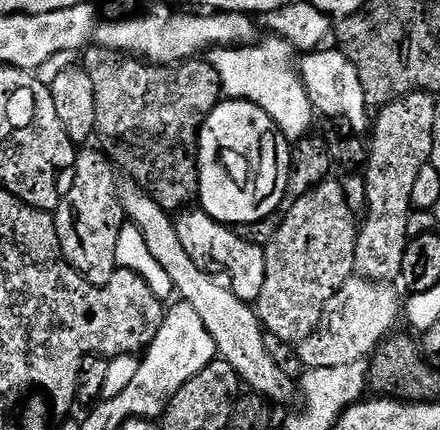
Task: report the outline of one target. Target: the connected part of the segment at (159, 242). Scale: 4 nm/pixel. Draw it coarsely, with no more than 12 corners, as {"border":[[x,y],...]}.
{"border":[[141,188],[121,191],[178,298],[197,309],[254,394],[287,403],[296,380],[269,357],[256,308],[185,253],[175,219]]}

